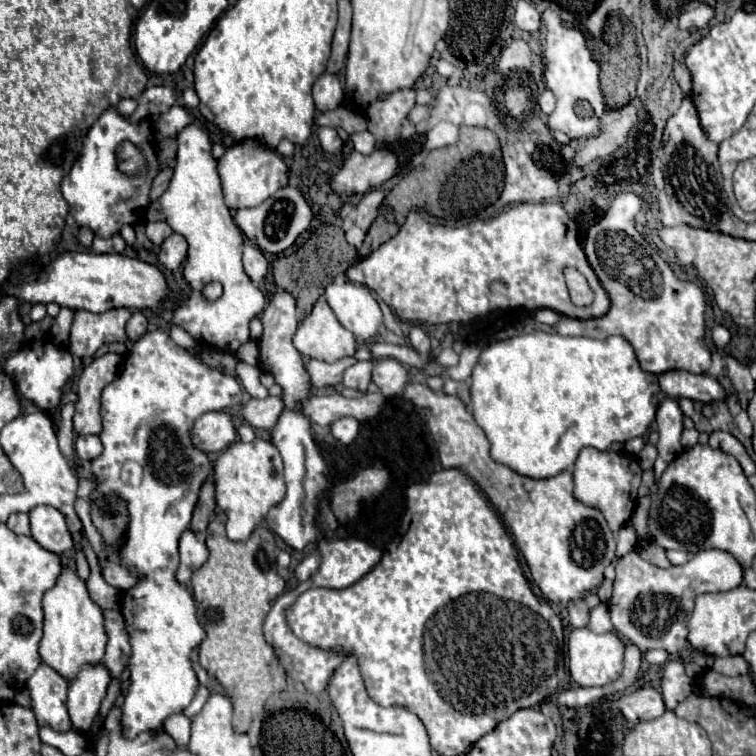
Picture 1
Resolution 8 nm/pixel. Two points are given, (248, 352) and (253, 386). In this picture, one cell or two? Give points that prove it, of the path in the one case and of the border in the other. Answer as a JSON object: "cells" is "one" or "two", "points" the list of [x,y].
{"cells":"two","points":[[236,358],[241,359],[241,361],[245,361],[245,363],[250,363],[251,365],[258,364]]}

